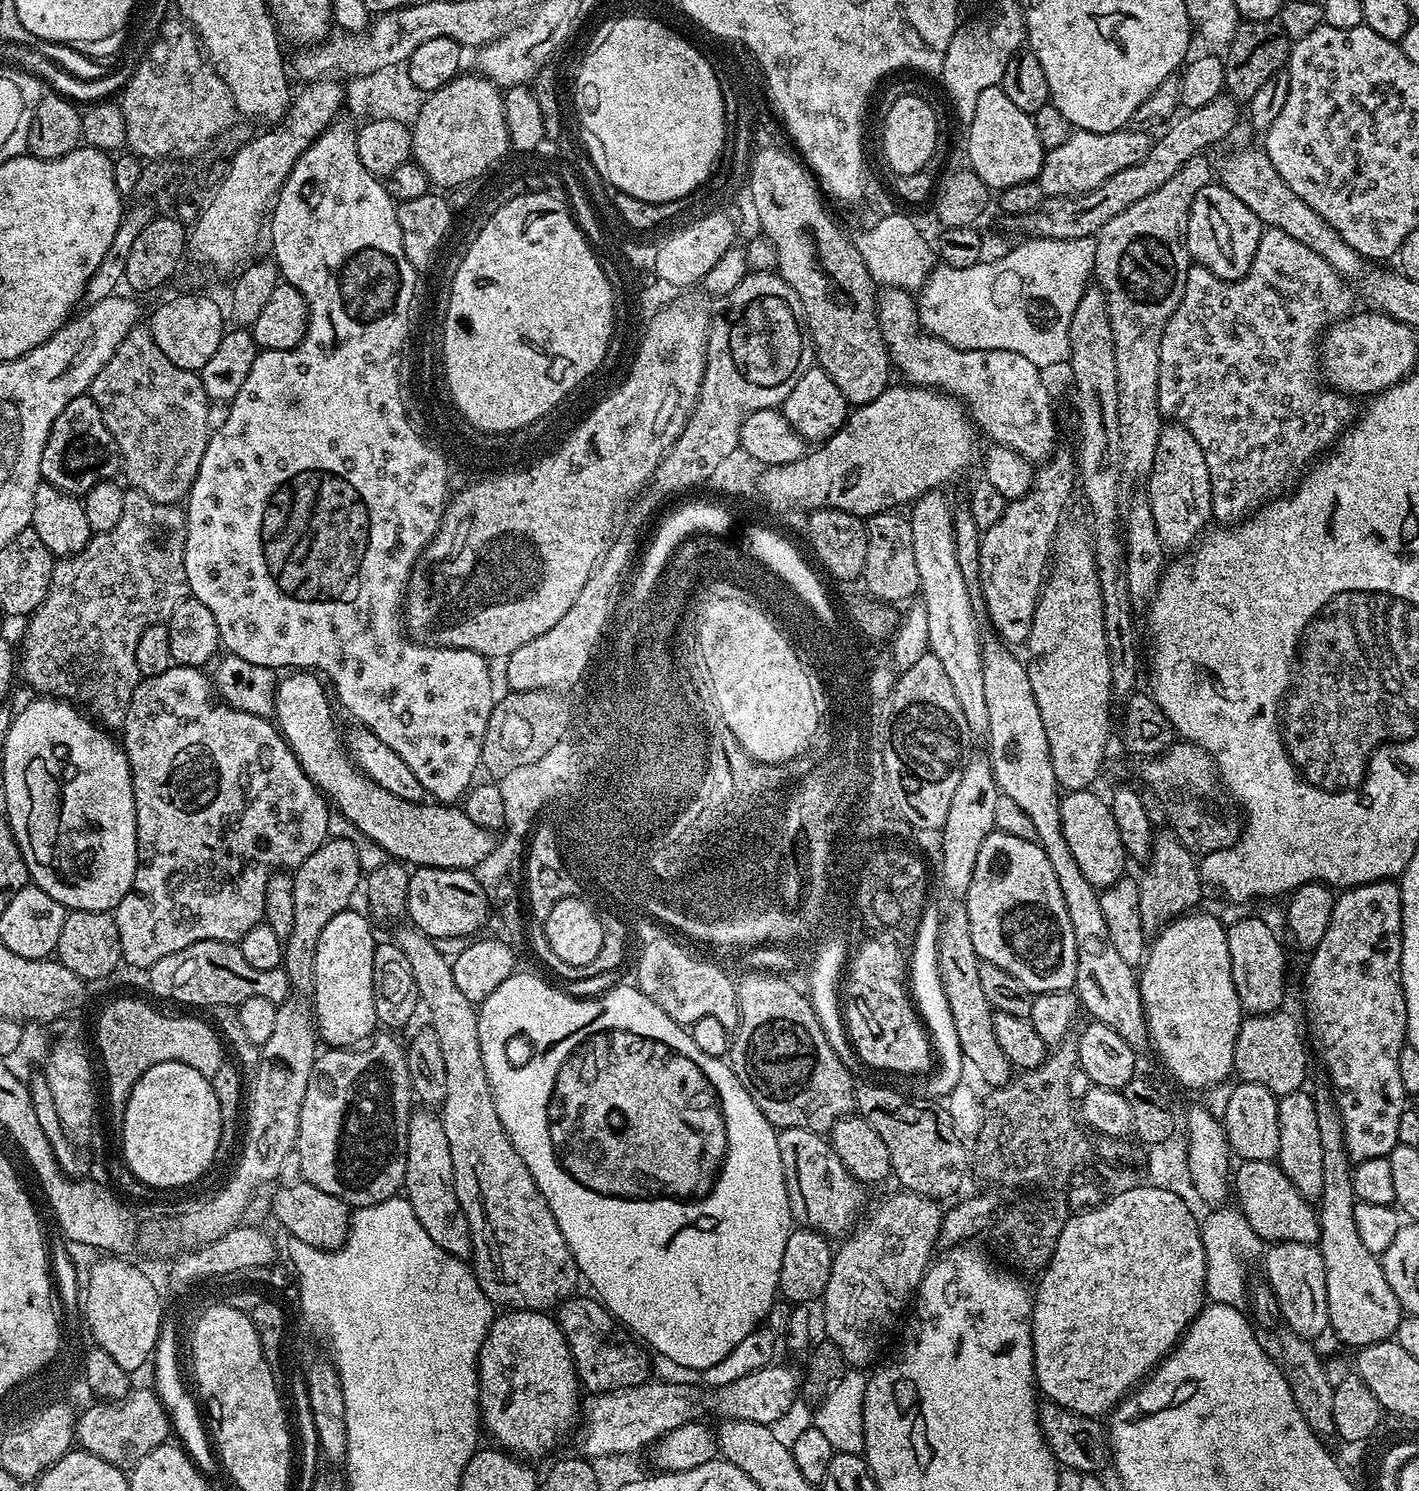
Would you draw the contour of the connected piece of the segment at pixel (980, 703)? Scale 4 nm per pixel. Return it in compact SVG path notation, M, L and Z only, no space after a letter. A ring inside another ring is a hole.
M941 491L927 492L913 501L908 512L910 534L913 535L913 549L920 584L920 599L922 607L927 612L927 638L929 651L935 654L938 662L945 667L950 684L954 688L955 698L966 717L968 731L971 735L987 735L989 730L989 715L987 713L986 694L983 693L983 675L980 646L981 636L978 636L978 626L974 620L976 609L970 602L969 591L966 590L965 578L958 567L956 556L956 540L953 538L952 506L942 496Z

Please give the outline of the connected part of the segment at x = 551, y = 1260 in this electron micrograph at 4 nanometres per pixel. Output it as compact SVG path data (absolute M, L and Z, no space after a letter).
M405 926L394 936L394 942L406 954L411 965L411 973L417 983L419 1003L423 1011L428 1011L430 1027L438 1034L438 1042L442 1046L442 1058L446 1061L446 1098L438 1115L446 1130L446 1142L450 1142L450 1154L464 1156L470 1150L477 1167L475 1168L482 1202L484 1203L487 1231L494 1245L495 1258L498 1261L499 1279L488 1280L482 1290L486 1298L490 1298L493 1306L508 1304L512 1310L552 1310L560 1301L568 1299L577 1291L576 1280L581 1279L576 1259L562 1238L562 1230L558 1230L558 1222L554 1222L554 1214L546 1202L546 1198L538 1190L530 1170L526 1170L526 1162L518 1158L502 1122L498 1118L498 1110L494 1106L492 1091L486 1078L486 1066L482 1066L482 1048L478 1046L477 1005L471 1004L458 991L452 973L452 960L440 953L441 945L426 936L417 928Z

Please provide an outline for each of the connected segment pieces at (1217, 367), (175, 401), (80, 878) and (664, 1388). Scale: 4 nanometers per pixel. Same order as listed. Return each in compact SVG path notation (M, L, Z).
M1265 227L1261 231L1258 250L1254 254L1254 262L1241 280L1219 280L1214 274L1210 274L1210 270L1199 266L1189 267L1186 274L1186 286L1182 290L1182 298L1178 302L1174 314L1166 322L1162 334L1162 346L1158 358L1158 406L1161 417L1184 425L1184 428L1194 438L1194 442L1198 442L1198 446L1202 446L1202 454L1206 458L1206 466L1210 470L1212 514L1217 525L1239 524L1245 518L1251 517L1256 509L1264 507L1268 501L1285 495L1303 477L1309 465L1317 458L1323 457L1340 439L1345 429L1353 423L1353 401L1347 395L1322 386L1321 381L1317 379L1318 345L1321 336L1330 325L1336 324L1353 311L1352 292L1347 287L1351 288L1344 277L1332 269L1330 262L1326 262L1326 258L1314 254L1314 250L1310 250L1310 246L1302 246L1302 242L1298 242L1298 238L1290 238L1290 234L1270 227Z
M137 326L130 330L130 334L126 334L126 338L122 338L110 362L98 370L92 379L90 395L98 410L102 410L102 418L110 430L112 441L118 446L122 476L132 483L129 485L154 502L179 505L192 489L210 435L210 401L199 375L190 370L182 370L182 366L174 366L174 362L170 362L170 358L158 350L158 342L154 342L151 327Z
M33 698L26 708L15 715L10 730L6 734L6 742L2 746L4 752L4 769L2 775L5 784L4 808L6 819L12 828L12 836L22 850L22 858L28 867L31 883L37 888L46 890L50 898L66 909L98 910L99 912L112 912L126 898L130 886L134 882L136 873L136 859L138 858L138 842L136 841L136 811L134 810L134 786L130 774L130 762L126 758L121 741L116 740L111 731L105 730L97 721L82 714L77 705L59 698Z
M773 1362L763 1368L755 1368L750 1374L746 1374L742 1378L738 1378L738 1382L730 1382L726 1386L721 1388L709 1388L707 1386L701 1386L699 1383L696 1384L655 1384L655 1382L649 1382L646 1384L636 1384L632 1388L623 1388L617 1392L598 1392L589 1395L587 1399L583 1401L582 1404L582 1423L579 1425L580 1428L580 1444L584 1447L583 1455L588 1458L593 1458L600 1455L626 1455L628 1453L636 1454L639 1448L644 1448L647 1446L652 1446L664 1435L670 1434L672 1430L676 1430L678 1427L682 1426L684 1423L690 1423L692 1421L699 1421L704 1415L704 1411L717 1412L717 1417L723 1418L725 1420L745 1420L746 1422L758 1422L759 1424L766 1424L769 1426L775 1425L775 1420L780 1420L788 1411L792 1408L792 1403L797 1402L798 1393L801 1391L801 1373L795 1372L792 1368L787 1368L784 1364L779 1364L779 1362Z

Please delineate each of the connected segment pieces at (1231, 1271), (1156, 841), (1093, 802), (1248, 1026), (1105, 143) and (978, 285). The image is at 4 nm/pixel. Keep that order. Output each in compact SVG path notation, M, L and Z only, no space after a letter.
M1214 1208L1209 1217L1200 1224L1200 1237L1203 1249L1206 1250L1205 1295L1211 1303L1238 1308L1247 1299L1246 1260L1259 1259L1264 1252L1264 1242L1237 1209L1224 1209Z
M1160 830L1152 838L1152 854L1147 861L1148 869L1144 877L1139 877L1140 897L1138 898L1138 914L1142 914L1142 930L1144 935L1152 938L1160 933L1167 924L1189 915L1197 907L1202 889L1202 872L1196 869L1197 857L1180 843L1179 838L1171 831Z
M1095 791L1069 792L1060 797L1060 813L1062 814L1062 834L1066 834L1066 842L1070 846L1070 854L1074 854L1082 874L1090 878L1090 882L1097 890L1108 888L1125 875L1124 860L1126 853L1122 846L1122 838L1118 838L1118 825L1114 823L1111 803L1100 796L1095 796Z
M1287 1010L1262 1016L1248 1014L1240 1022L1238 1038L1234 1042L1232 1066L1235 1075L1240 1075L1239 1079L1243 1083L1266 1086L1266 1090L1279 1098L1291 1092L1299 1092L1305 1087L1304 1079L1308 1076L1307 1051L1309 1052L1309 1049L1306 1047L1301 1021L1299 1024Z
M1125 126L1118 132L1081 132L1074 130L1062 146L1054 146L1054 150L1045 152L1042 170L1038 177L1045 196L1081 196L1084 192L1094 190L1106 182L1106 178L1114 178L1118 170L1126 170L1126 166L1134 166L1150 154L1153 137L1146 132L1138 132Z
M1093 237L1074 238L1073 240L1037 240L1028 238L1023 241L1025 244L1012 246L1009 253L1004 258L999 258L996 262L986 262L985 264L975 264L965 268L955 268L937 263L929 275L925 278L924 284L918 289L918 299L916 300L916 313L920 315L920 327L929 336L938 338L958 350L1010 350L1010 354L1022 354L1022 358L1027 358L1034 362L1034 366L1041 370L1052 368L1055 364L1064 364L1068 358L1070 350L1070 318L1074 318L1074 306L1078 306L1078 298L1082 298L1085 288L1089 287L1090 277L1096 267L1096 242Z

